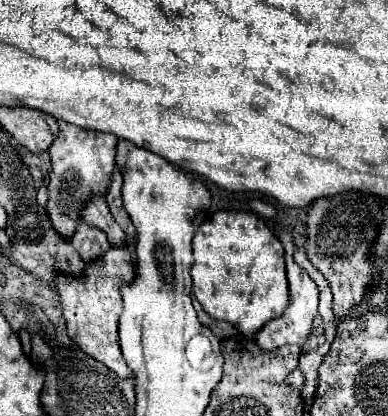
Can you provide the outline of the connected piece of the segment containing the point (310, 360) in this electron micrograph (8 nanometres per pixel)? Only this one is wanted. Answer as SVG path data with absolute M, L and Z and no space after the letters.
M322 344L320 348L316 350L310 350L310 352L302 352L300 356L300 370L304 372L306 376L306 382L304 382L304 388L302 388L302 396L304 400L310 400L316 392L316 384L318 384L318 368L320 368L320 360L324 360L324 354L328 354L328 348L330 344Z

